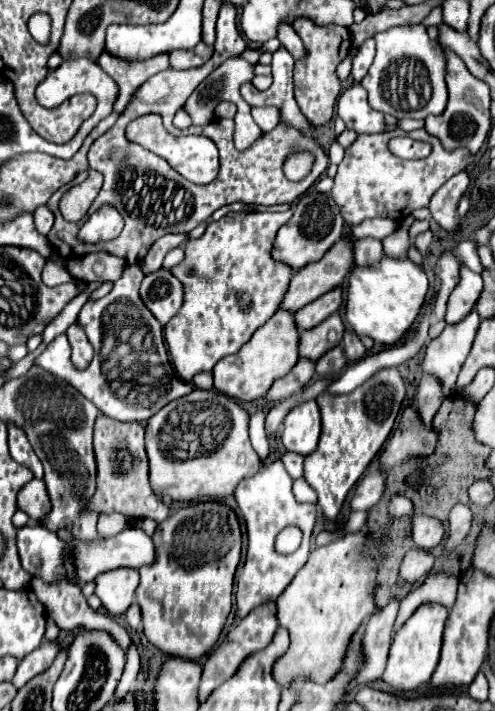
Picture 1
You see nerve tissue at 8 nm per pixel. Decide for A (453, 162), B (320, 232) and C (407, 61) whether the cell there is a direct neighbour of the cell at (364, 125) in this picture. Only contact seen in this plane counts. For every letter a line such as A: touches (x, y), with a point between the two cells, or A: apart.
A: touches (371, 133)
B: apart
C: touches (368, 100)

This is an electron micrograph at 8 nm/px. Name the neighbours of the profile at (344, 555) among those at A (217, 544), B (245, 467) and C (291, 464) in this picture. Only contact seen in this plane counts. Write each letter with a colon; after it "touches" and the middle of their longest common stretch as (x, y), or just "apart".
A: apart
B: apart
C: apart

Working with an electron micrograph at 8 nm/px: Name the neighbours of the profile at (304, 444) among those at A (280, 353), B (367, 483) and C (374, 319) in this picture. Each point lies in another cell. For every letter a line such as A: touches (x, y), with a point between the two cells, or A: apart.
A: apart
B: apart
C: apart

